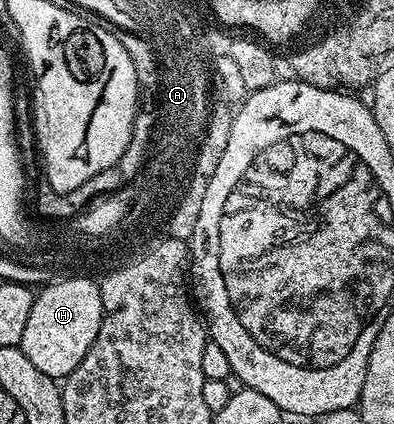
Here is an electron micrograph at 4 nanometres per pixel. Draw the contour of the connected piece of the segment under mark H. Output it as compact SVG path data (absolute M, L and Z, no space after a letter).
M86 277L55 279L43 284L34 294L32 311L24 326L22 350L44 375L64 379L88 355L102 322L102 289L99 282Z

